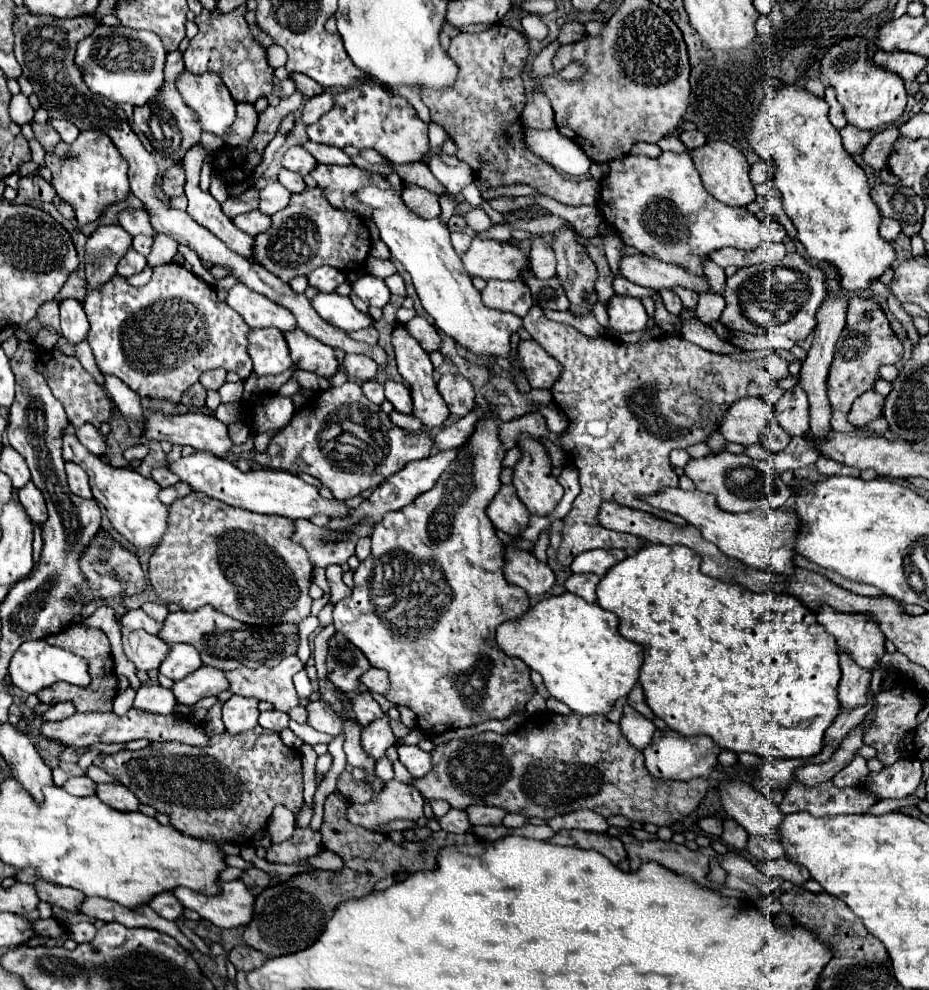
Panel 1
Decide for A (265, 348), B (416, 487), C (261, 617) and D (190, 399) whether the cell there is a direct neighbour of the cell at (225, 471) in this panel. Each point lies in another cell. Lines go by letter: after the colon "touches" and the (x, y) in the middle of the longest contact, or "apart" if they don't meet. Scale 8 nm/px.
A: apart
B: touches (341, 517)
C: touches (242, 508)
D: apart

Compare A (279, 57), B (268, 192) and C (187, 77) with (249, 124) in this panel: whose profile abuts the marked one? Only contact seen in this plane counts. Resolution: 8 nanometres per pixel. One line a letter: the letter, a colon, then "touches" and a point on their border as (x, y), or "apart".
A: apart
B: apart
C: touches (232, 123)

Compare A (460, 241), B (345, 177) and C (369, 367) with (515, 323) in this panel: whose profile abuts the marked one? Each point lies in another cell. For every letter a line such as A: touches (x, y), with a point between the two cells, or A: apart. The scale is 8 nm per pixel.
A: touches (453, 246)
B: touches (362, 202)
C: apart

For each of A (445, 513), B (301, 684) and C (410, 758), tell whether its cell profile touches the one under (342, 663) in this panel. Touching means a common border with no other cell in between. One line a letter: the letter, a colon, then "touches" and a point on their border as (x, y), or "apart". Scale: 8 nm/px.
A: touches (355, 646)
B: apart
C: apart

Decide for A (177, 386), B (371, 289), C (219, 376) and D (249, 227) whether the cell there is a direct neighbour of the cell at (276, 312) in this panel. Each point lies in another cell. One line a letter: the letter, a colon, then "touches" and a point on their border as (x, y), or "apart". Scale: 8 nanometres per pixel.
A: touches (238, 314)
B: apart
C: apart
D: apart

